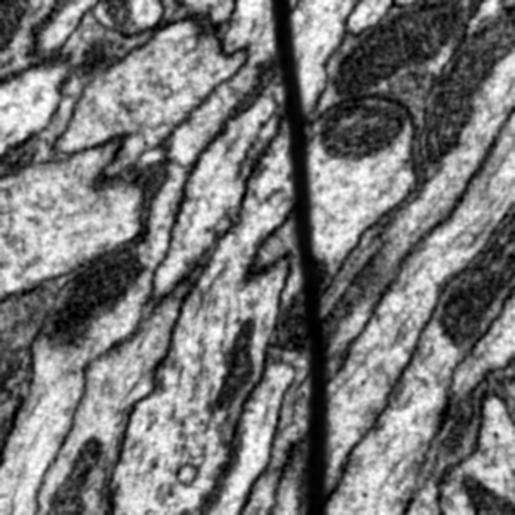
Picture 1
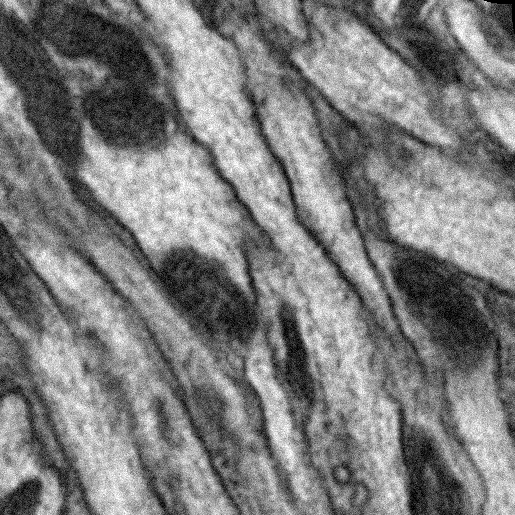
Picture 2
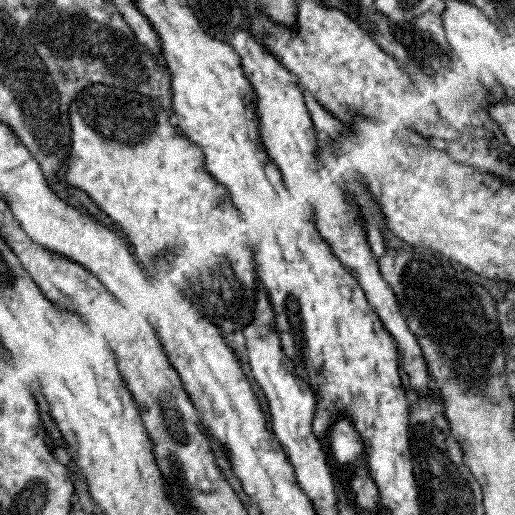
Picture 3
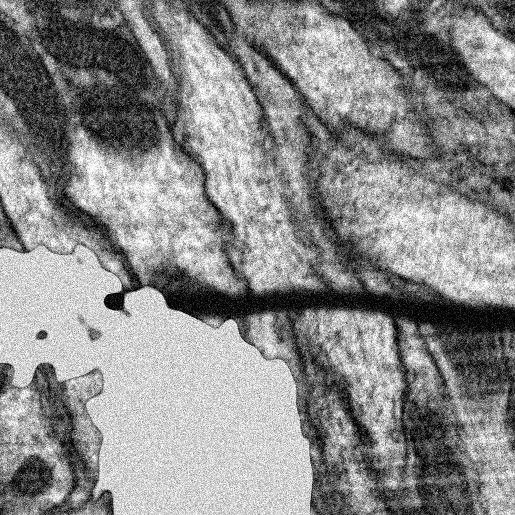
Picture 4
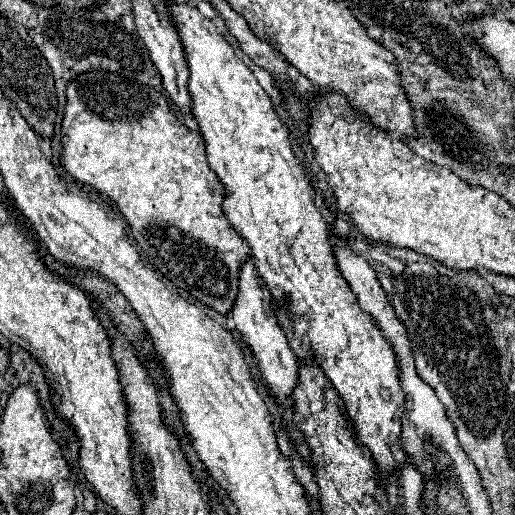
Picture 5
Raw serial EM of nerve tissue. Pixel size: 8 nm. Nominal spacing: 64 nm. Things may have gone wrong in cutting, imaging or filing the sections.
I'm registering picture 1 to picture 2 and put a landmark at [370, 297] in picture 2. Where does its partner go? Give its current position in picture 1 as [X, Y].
[164, 297]

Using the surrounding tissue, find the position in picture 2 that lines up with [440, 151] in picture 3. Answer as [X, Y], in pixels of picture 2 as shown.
[435, 155]

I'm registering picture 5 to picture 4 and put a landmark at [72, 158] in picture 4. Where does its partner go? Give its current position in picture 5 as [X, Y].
[73, 138]

